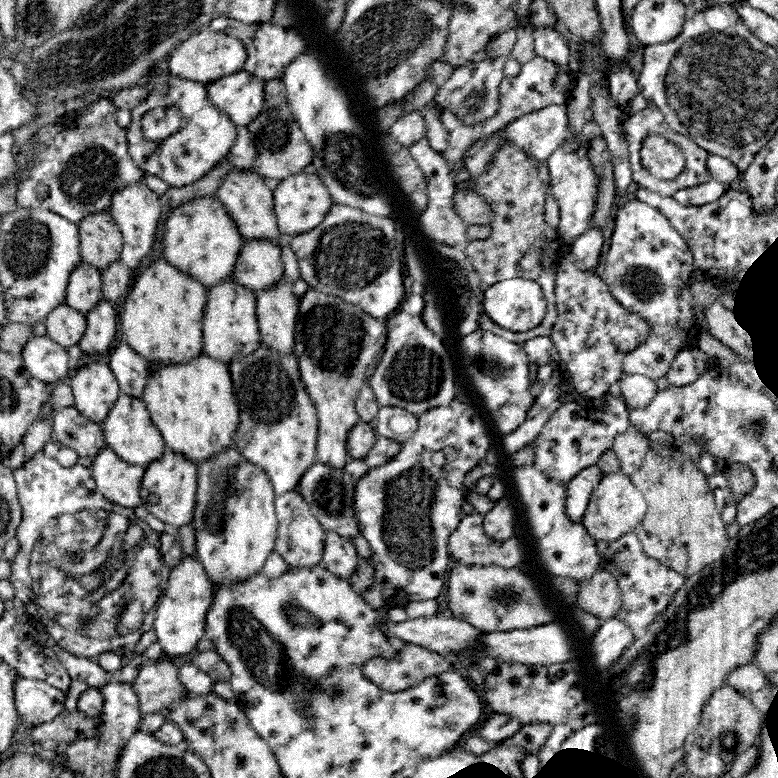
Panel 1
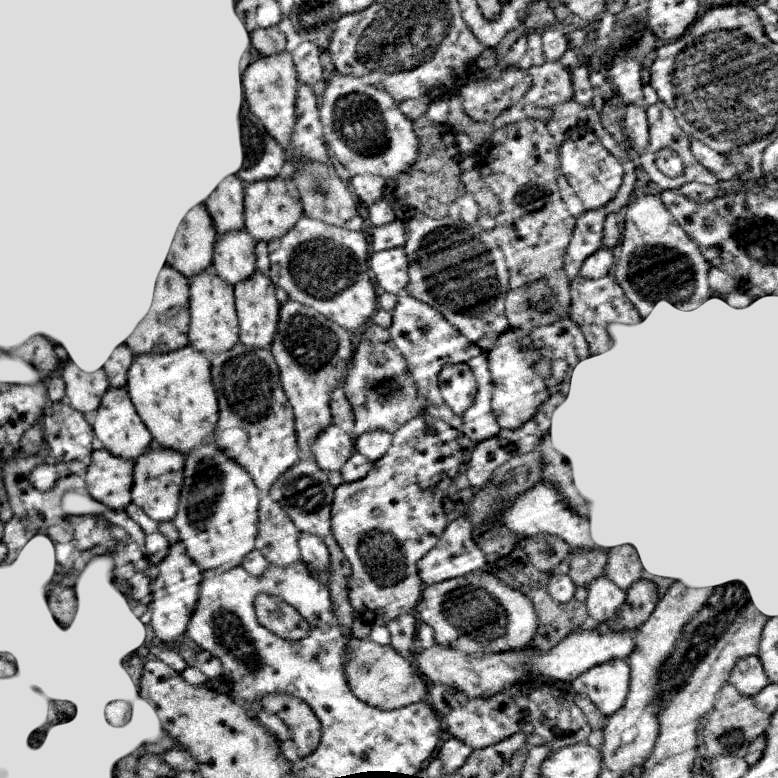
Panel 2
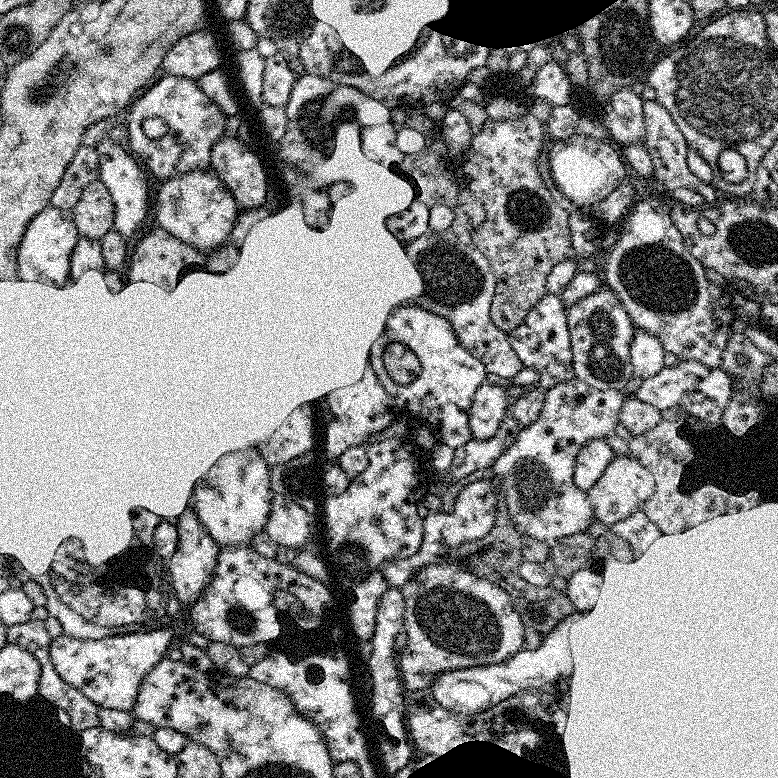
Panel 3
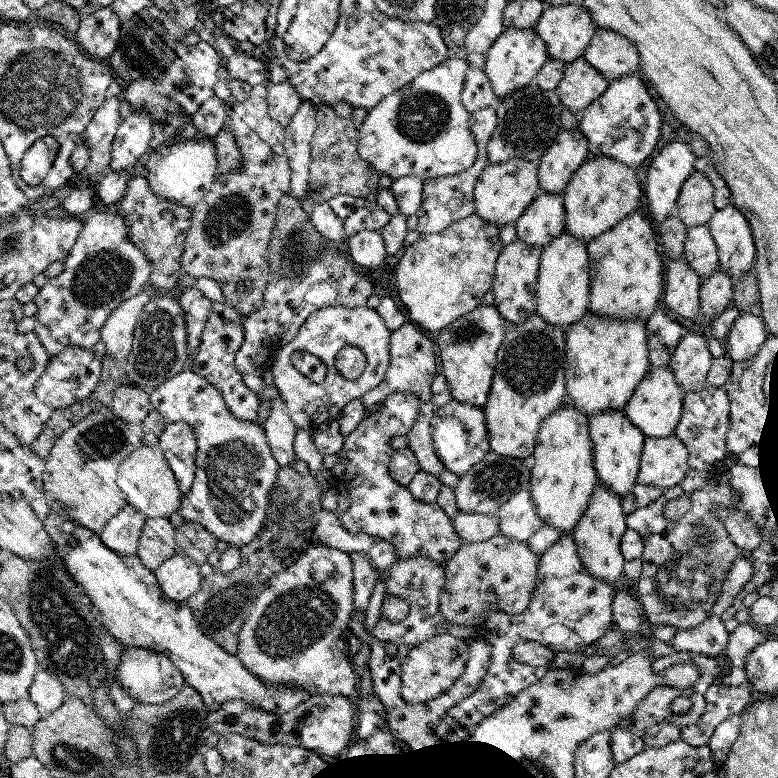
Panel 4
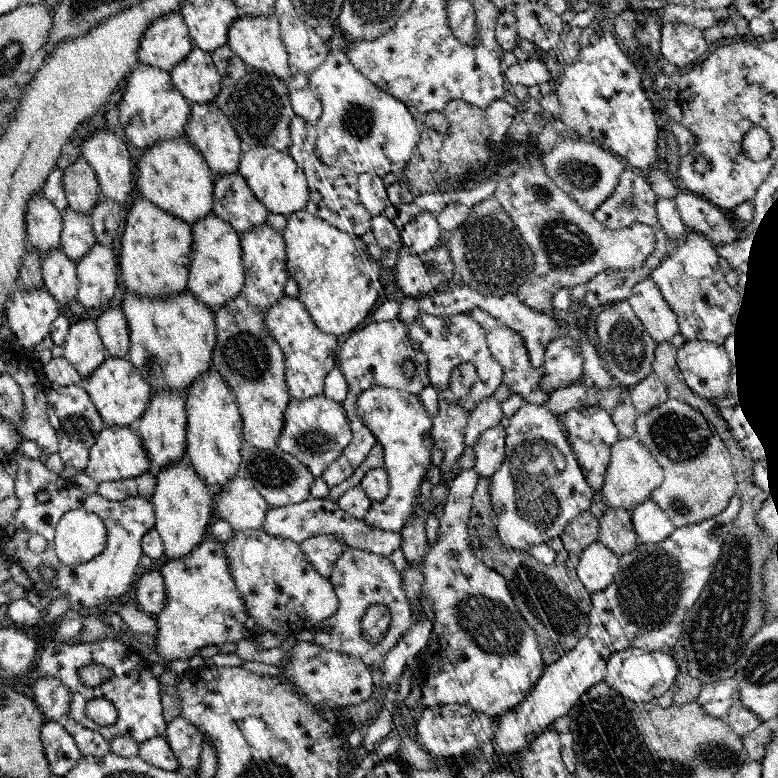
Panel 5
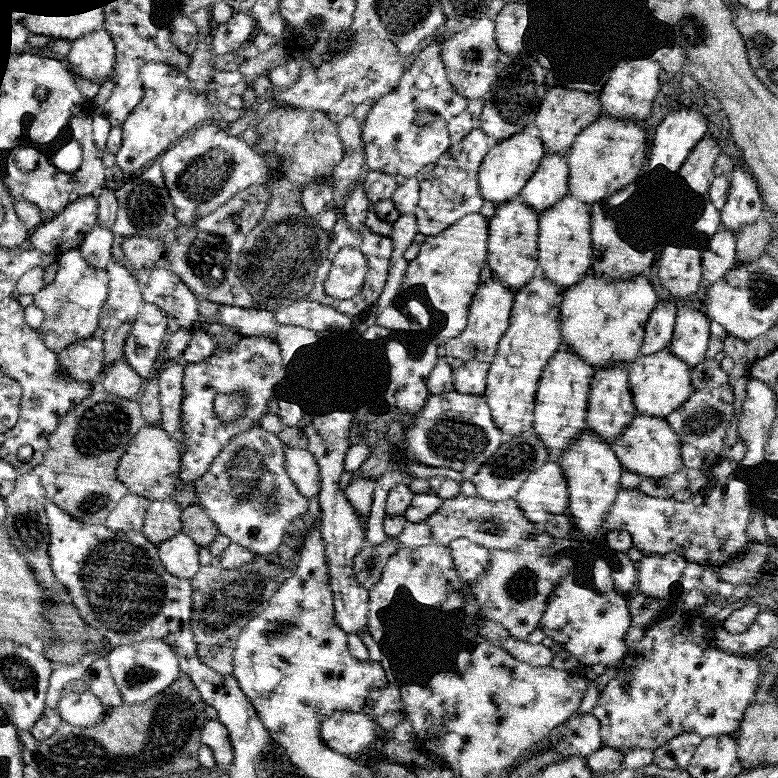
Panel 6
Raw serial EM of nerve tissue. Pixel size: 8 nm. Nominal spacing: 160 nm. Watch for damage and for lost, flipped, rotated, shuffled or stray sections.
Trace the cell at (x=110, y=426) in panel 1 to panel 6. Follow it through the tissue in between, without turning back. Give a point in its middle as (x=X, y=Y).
(x=659, y=384)

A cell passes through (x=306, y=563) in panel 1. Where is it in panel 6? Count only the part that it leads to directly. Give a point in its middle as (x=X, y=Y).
(x=543, y=495)

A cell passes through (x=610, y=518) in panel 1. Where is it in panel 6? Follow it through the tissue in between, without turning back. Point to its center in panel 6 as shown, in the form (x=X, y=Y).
(x=149, y=466)

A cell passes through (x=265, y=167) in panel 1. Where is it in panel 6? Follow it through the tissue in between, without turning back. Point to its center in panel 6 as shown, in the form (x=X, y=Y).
(x=510, y=102)

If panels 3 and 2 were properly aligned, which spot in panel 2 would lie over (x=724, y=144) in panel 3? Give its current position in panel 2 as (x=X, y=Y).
(x=729, y=143)

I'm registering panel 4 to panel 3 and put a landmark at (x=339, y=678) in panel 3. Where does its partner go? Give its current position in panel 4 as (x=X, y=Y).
(x=463, y=684)

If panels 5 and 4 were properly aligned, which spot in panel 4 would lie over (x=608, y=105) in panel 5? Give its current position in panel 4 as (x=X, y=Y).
(x=169, y=105)

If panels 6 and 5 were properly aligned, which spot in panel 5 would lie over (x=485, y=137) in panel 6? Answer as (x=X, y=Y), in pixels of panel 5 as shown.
(x=292, y=137)

